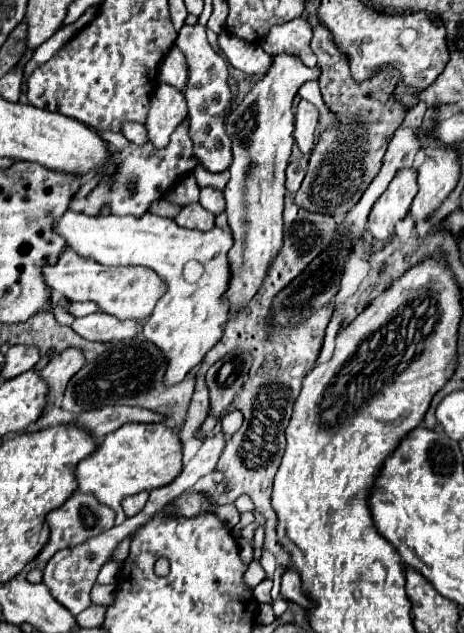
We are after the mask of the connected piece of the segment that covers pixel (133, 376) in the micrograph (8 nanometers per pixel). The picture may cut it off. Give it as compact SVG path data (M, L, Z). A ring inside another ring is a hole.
M119 341L113 345L113 351L105 351L93 363L87 363L79 373L75 373L65 389L61 407L71 413L81 413L89 409L99 409L105 405L135 405L145 407L153 413L167 413L167 405L173 405L177 427L183 425L187 407L193 395L193 375L185 377L185 383L177 387L161 387L161 375L165 371L165 359L161 359L161 351L153 347L149 341Z

